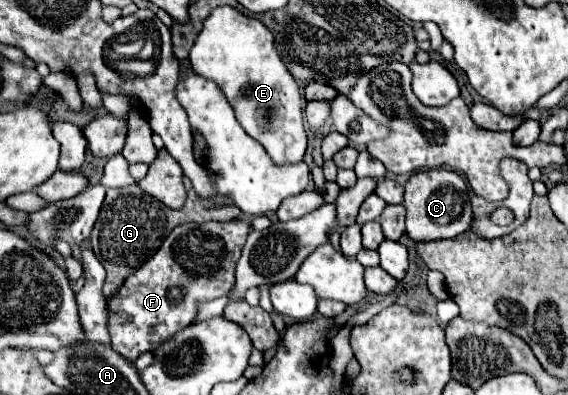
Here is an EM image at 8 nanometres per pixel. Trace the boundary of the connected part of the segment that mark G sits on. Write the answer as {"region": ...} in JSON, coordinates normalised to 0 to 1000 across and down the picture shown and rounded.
{"region":[[[227,468],[227,473],[213,473],[213,478],[188,478],[188,499],[181,514],[181,529],[174,539],[174,554],[164,575],[160,590],[160,625],[167,630],[167,641],[174,641],[174,661],[181,661],[181,676],[188,681],[188,706],[181,722],[181,747],[192,752],[199,747],[210,722],[217,722],[217,711],[245,676],[252,671],[287,615],[283,605],[294,600],[305,575],[312,575],[315,565],[326,559],[410,559],[421,554],[428,544],[428,534],[415,522],[396,522],[393,529],[357,529],[357,519],[350,519],[350,499],[347,489],[340,489],[340,473],[329,473],[333,494],[329,494],[329,514],[322,529],[315,534],[273,534],[273,514],[262,514],[262,494],[252,489],[241,468]]]}

